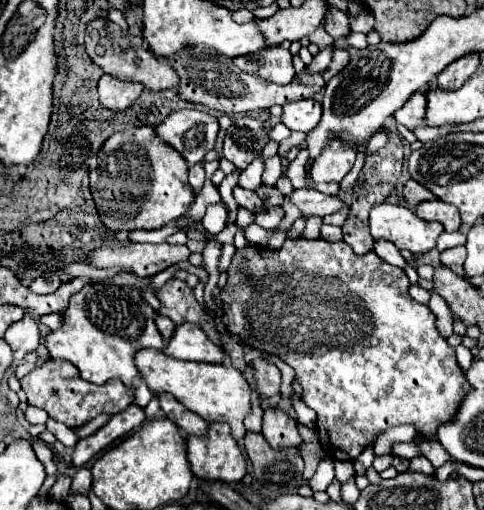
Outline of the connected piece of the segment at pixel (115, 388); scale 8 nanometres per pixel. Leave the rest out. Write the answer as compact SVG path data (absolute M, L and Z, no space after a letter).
M47 361L43 367L33 369L21 379L21 387L27 393L27 403L35 407L43 407L49 417L65 423L67 427L75 429L85 425L87 421L95 419L101 413L113 415L125 409L125 405L133 403L133 395L121 385L121 381L109 381L107 385L93 385L85 379L81 379L77 367L73 367L69 361Z

